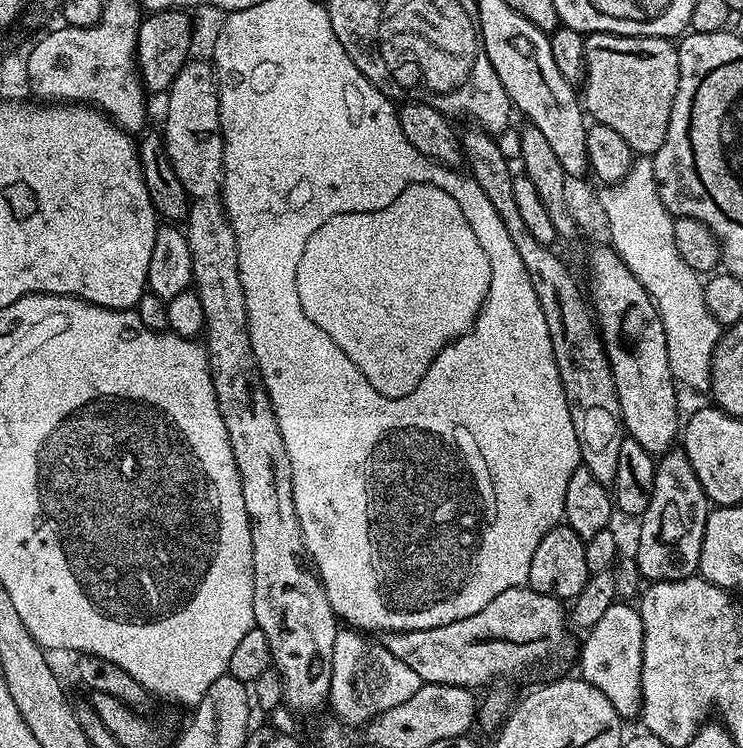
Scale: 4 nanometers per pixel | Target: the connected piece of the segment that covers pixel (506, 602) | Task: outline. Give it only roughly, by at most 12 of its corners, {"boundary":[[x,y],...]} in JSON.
{"boundary":[[521,586],[382,643],[425,684],[480,690],[572,644],[566,608]]}

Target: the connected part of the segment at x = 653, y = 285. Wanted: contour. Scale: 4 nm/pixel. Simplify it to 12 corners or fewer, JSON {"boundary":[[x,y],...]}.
{"boundary":[[651,159],[601,187],[610,247],[662,318],[673,379],[711,385],[722,326],[674,246]]}

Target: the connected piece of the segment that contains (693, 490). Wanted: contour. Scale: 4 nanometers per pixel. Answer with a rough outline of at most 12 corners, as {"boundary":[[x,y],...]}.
{"boundary":[[683,447],[639,517],[648,582],[697,575],[710,501]]}

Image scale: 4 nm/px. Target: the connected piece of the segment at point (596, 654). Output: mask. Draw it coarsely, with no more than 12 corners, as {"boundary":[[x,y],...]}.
{"boundary":[[617,602],[587,629],[579,675],[618,710],[642,706],[644,627]]}

